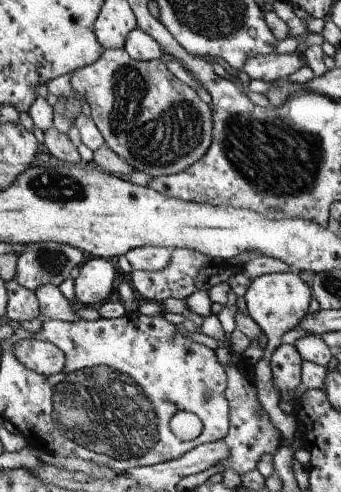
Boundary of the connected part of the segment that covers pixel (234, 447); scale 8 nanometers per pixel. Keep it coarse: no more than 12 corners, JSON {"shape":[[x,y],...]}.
{"shape":[[243,355],[224,367],[228,458],[239,476],[283,443]]}

